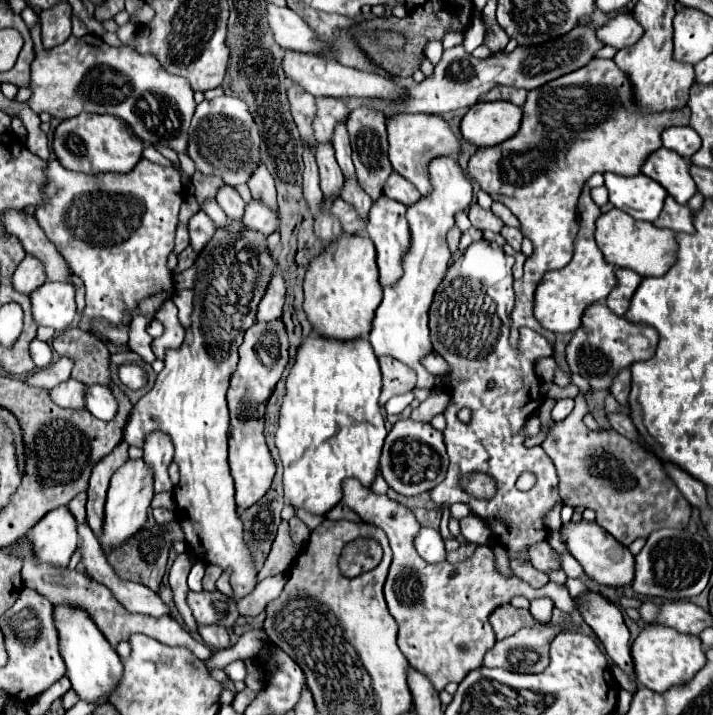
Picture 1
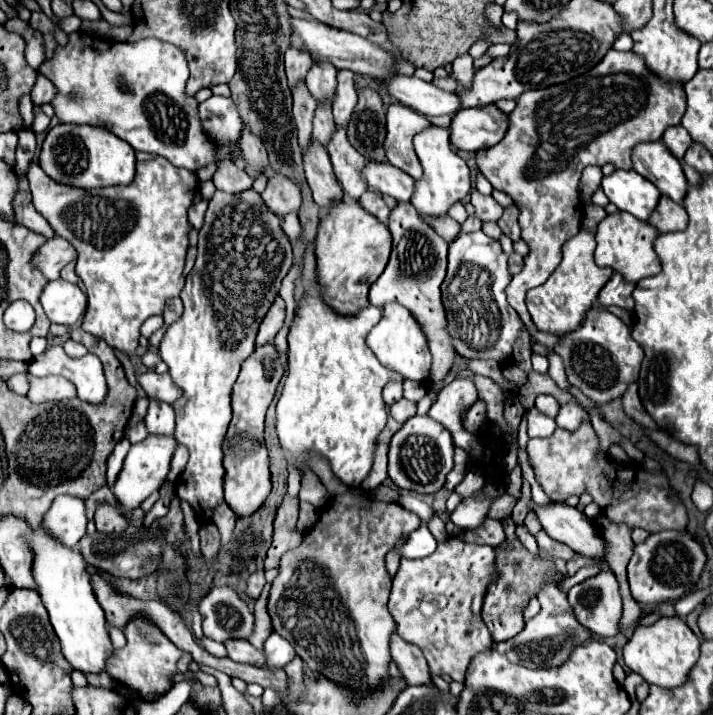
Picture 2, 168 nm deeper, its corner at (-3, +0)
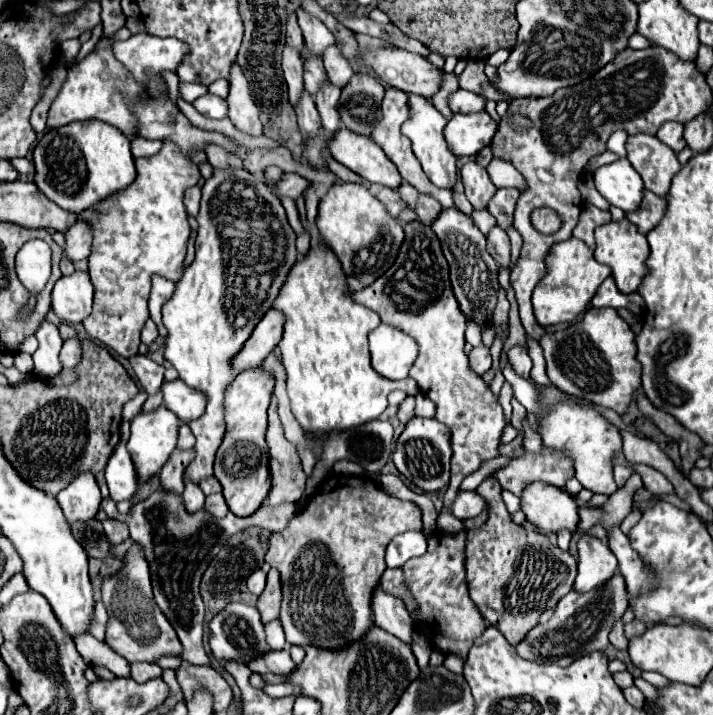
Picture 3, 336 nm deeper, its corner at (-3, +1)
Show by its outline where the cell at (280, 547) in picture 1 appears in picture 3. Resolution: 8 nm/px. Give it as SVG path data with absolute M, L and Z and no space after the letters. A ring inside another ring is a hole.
M276 398L268 408L268 434L266 442L270 448L270 476L272 476L272 490L268 494L268 504L294 504L302 498L306 488L306 474L302 472L300 458L296 448L284 438L282 424L276 414Z

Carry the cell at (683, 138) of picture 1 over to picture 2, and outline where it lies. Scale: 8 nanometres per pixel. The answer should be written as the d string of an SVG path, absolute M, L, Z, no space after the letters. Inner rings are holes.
M674 125L674 127L668 127L668 129L664 131L662 141L664 141L666 147L672 151L672 155L682 161L688 145L692 143L692 137L690 137L690 133L688 133L682 125Z

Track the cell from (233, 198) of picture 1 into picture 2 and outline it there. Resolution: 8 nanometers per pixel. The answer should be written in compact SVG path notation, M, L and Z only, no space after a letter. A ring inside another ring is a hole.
M220 161L212 181L216 189L224 189L226 193L242 193L244 189L250 189L254 183L254 179L232 161Z

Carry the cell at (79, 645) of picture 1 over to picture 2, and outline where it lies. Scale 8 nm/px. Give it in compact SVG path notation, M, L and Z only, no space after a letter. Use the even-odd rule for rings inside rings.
M36 527L28 531L26 535L28 545L32 549L34 561L32 561L32 575L36 581L36 591L50 613L50 623L62 641L62 653L70 661L74 669L80 669L84 673L100 673L104 671L108 655L112 655L112 643L106 629L104 611L96 601L92 583L90 583L90 571L88 563L80 555L80 551L62 545L58 539L54 539L44 527Z

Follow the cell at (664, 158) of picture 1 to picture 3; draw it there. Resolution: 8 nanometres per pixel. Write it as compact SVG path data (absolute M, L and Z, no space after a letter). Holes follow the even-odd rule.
M650 134L628 136L626 150L630 164L642 176L646 190L652 190L658 196L666 196L670 192L672 178L682 168L676 160L676 154Z

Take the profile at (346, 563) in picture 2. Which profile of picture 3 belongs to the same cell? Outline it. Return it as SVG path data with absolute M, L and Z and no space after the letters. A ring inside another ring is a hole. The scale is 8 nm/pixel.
M328 476L308 506L290 520L284 532L268 536L266 562L280 572L282 580L282 610L280 622L286 632L286 642L296 646L318 646L324 650L342 650L358 642L374 626L372 592L380 584L386 570L384 552L390 540L408 530L422 530L420 508L414 502L394 498L366 476Z

